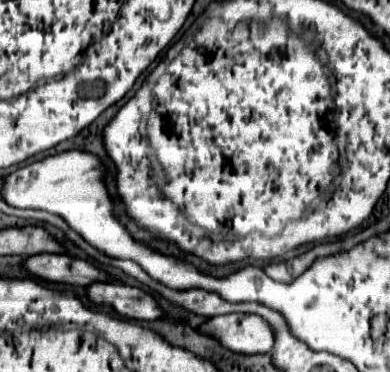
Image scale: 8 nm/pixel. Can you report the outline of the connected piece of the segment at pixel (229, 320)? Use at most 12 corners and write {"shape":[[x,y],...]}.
{"shape":[[252,314],[216,316],[198,332],[236,354],[270,352],[272,328]]}

